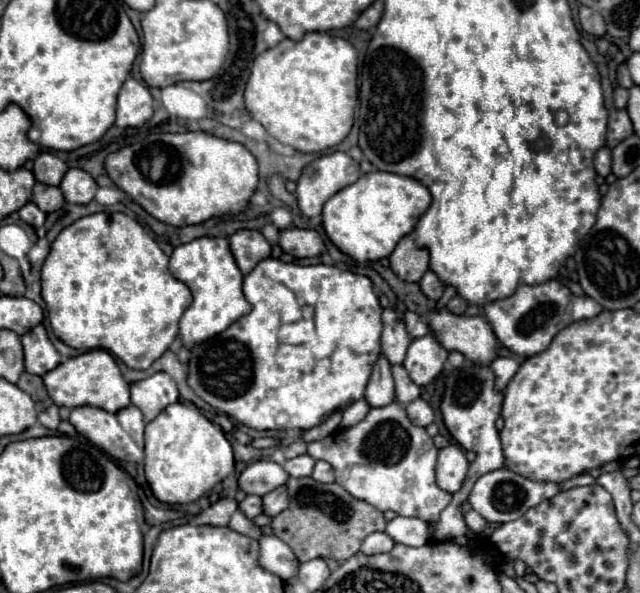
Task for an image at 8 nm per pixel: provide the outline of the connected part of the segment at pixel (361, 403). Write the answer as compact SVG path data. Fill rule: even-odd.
M357 399L353 401L349 407L343 409L343 421L341 421L341 427L349 427L349 425L355 425L357 421L361 421L361 417L365 417L365 413L369 413L369 403L365 399Z

